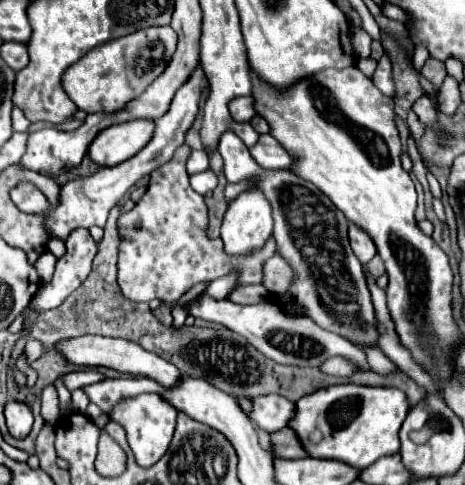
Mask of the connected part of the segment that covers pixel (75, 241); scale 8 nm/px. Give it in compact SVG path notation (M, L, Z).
M75 228L65 240L65 254L57 260L55 274L51 282L43 284L41 294L33 300L39 312L57 308L91 272L91 262L97 254L97 242L91 238L89 230Z

